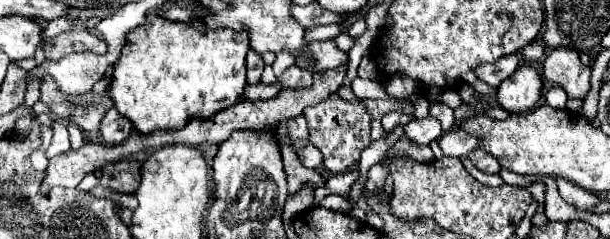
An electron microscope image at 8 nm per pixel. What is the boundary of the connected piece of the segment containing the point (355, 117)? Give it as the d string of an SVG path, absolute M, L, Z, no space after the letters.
M330 94L316 106L304 110L308 120L310 142L322 152L324 166L332 174L342 174L354 168L360 160L360 152L370 144L370 116L362 102L346 102L338 94Z

